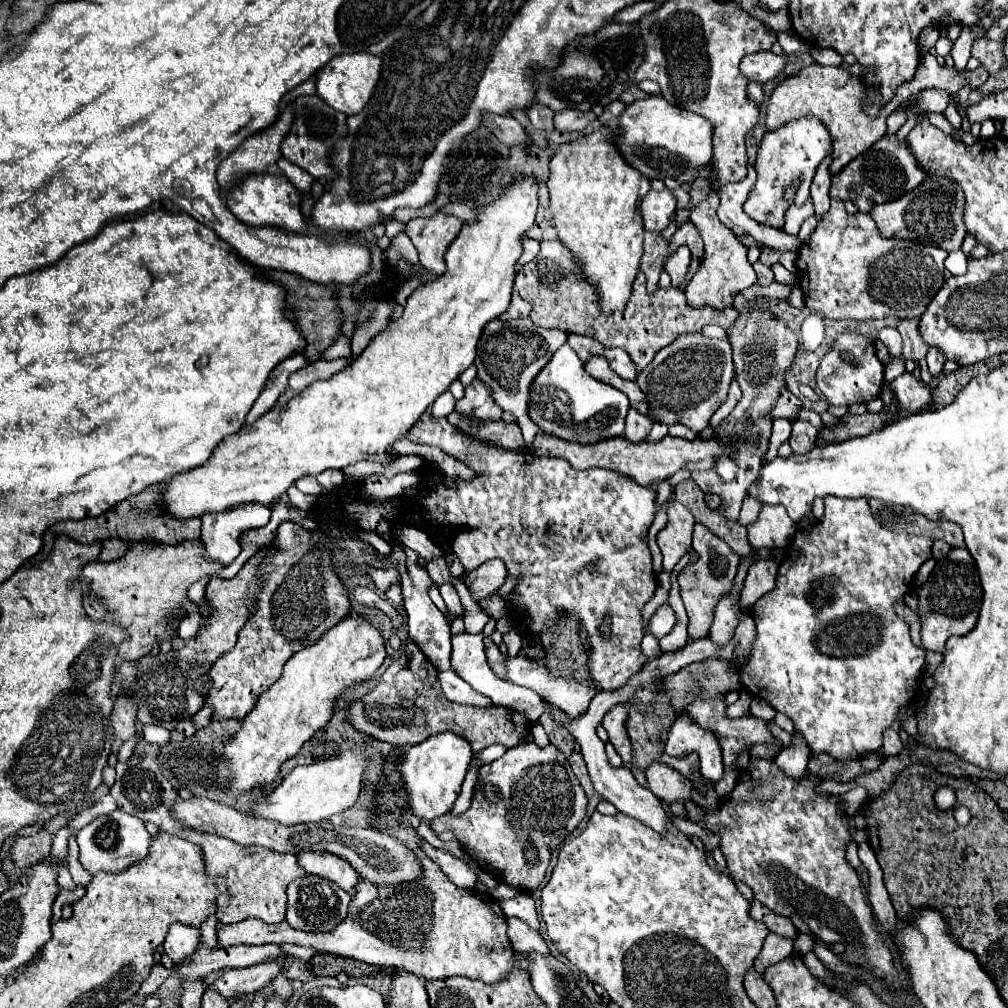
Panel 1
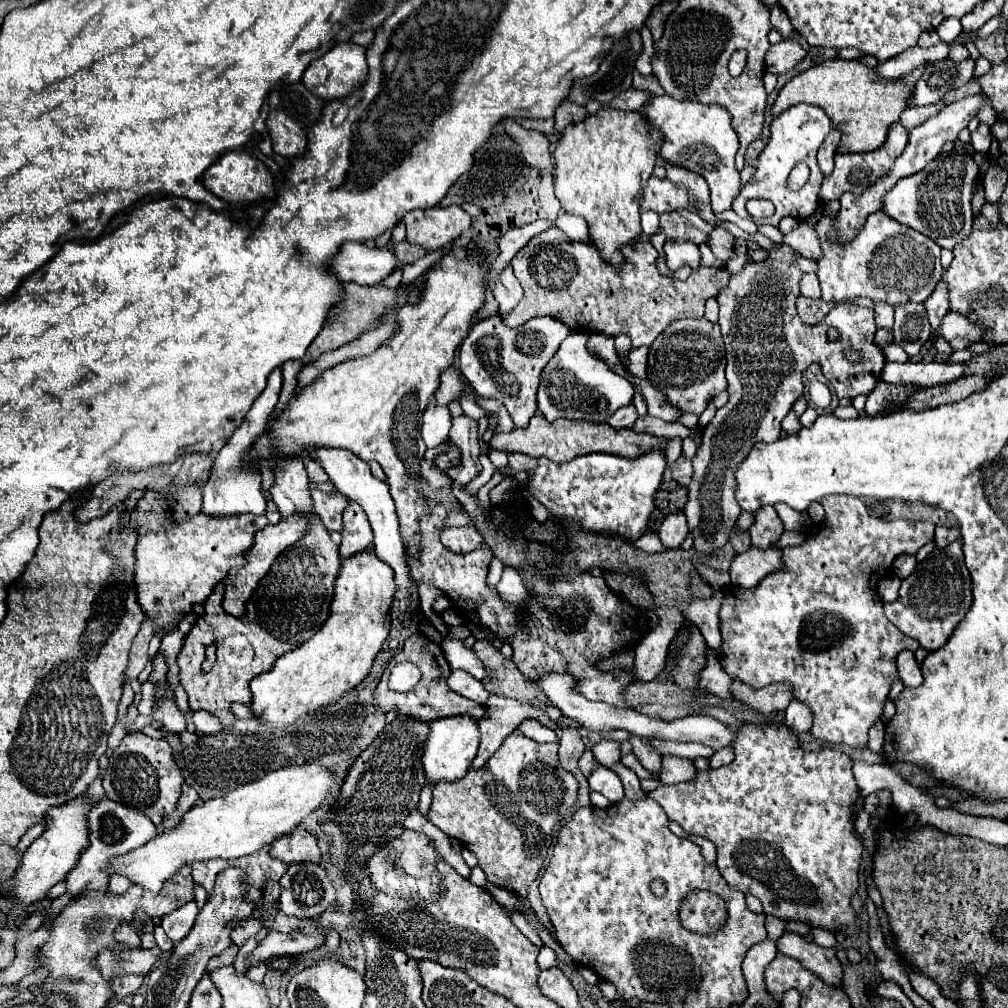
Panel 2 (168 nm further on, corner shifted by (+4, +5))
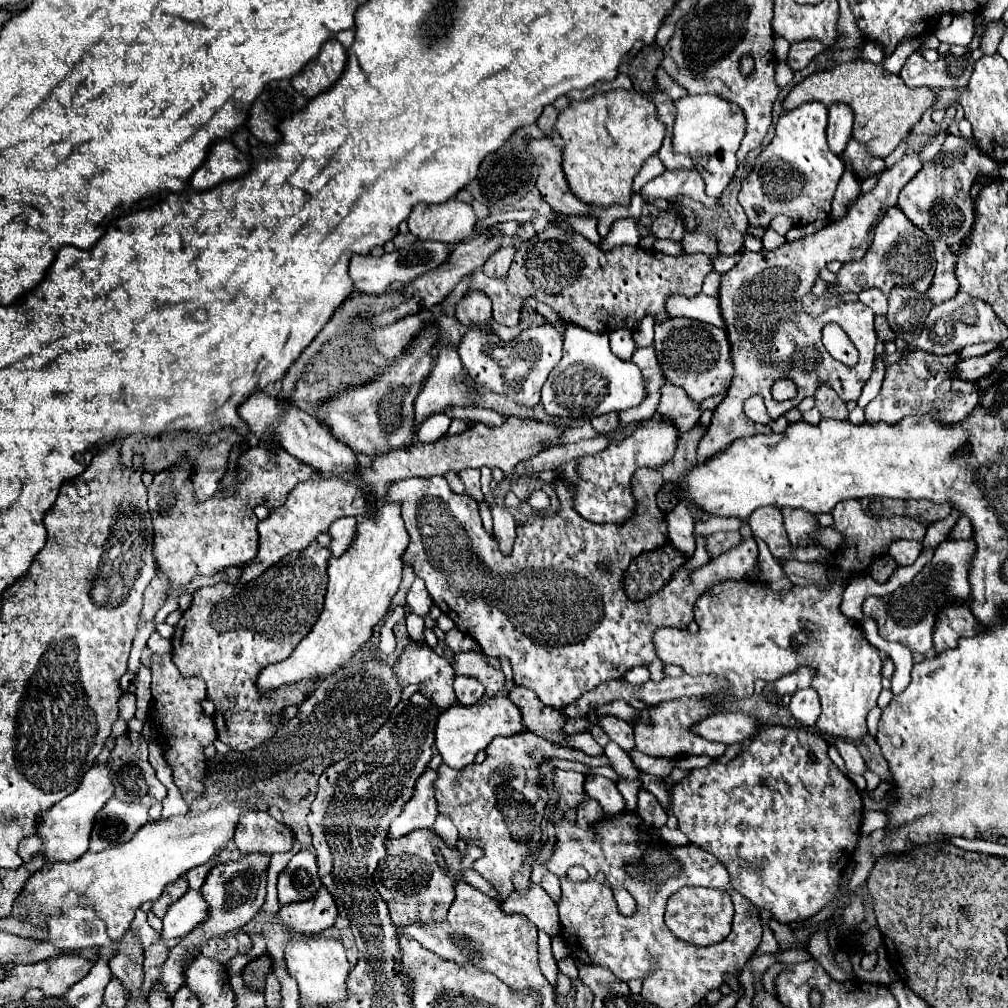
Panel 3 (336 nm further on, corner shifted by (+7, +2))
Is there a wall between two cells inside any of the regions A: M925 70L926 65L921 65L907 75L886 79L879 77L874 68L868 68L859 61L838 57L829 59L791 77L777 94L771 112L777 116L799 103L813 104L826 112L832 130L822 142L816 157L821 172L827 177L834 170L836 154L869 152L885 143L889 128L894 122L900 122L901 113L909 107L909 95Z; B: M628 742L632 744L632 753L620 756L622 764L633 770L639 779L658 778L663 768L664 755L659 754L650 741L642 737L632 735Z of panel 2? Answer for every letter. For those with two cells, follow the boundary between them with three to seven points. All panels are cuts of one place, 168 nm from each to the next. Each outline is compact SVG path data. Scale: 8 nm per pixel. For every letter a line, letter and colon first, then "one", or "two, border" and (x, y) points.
A: two, border (832, 129), (840, 135), (835, 149), (836, 153)
B: two, border (632, 752), (642, 765), (654, 777)

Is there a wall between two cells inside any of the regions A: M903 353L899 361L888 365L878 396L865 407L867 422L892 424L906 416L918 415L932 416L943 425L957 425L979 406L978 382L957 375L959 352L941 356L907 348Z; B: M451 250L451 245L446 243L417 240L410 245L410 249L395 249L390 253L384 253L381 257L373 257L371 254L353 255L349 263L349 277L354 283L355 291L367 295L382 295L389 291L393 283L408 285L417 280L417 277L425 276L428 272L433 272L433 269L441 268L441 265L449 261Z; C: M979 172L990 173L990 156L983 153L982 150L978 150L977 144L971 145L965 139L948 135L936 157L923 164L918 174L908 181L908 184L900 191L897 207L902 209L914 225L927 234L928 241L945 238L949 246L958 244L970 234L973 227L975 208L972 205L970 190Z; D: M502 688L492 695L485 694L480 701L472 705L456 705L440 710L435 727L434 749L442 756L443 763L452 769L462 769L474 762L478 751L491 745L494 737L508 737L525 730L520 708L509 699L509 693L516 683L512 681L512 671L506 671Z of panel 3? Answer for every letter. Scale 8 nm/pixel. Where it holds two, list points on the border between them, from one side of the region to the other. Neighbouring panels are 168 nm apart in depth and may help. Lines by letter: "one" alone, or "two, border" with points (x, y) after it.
A: one
B: one
C: one
D: one

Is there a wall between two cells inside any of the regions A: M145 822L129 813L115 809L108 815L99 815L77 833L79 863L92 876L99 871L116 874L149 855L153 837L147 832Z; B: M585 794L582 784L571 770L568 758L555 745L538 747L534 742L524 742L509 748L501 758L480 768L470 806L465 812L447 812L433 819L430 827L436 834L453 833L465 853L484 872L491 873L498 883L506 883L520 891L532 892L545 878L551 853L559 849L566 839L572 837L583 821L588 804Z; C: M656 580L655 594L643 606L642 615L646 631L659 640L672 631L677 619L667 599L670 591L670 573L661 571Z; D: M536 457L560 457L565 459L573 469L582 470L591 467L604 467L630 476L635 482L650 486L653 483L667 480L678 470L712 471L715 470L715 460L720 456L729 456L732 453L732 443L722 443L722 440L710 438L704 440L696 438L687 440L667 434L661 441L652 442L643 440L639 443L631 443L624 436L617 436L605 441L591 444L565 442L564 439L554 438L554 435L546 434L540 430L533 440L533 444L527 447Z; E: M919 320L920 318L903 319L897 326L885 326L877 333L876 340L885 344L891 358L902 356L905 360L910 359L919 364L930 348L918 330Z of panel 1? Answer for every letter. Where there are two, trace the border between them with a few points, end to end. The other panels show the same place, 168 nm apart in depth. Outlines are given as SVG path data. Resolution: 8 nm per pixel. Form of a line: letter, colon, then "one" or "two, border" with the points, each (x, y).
A: one
B: one
C: two, border (668, 602), (663, 604), (648, 619), (646, 626)
D: one
E: two, border (896, 326), (901, 338), (902, 355)

